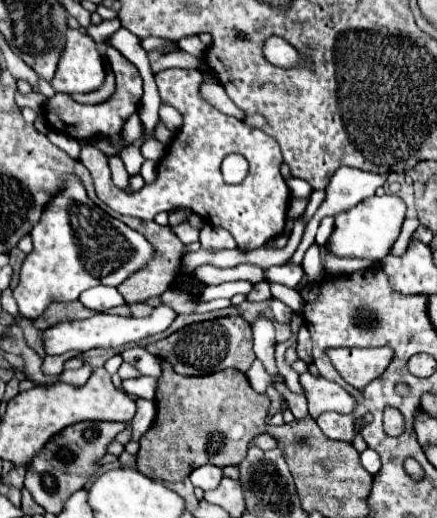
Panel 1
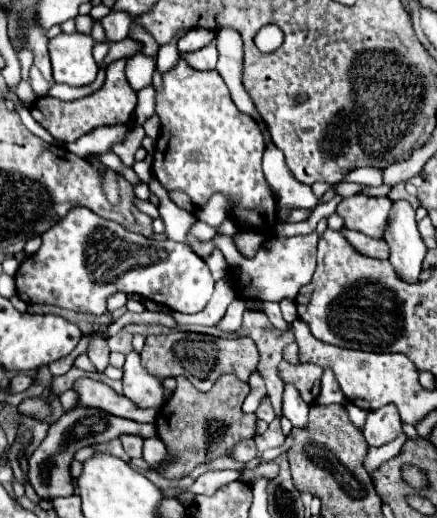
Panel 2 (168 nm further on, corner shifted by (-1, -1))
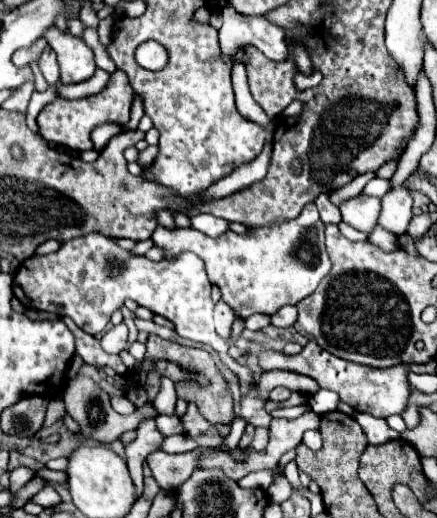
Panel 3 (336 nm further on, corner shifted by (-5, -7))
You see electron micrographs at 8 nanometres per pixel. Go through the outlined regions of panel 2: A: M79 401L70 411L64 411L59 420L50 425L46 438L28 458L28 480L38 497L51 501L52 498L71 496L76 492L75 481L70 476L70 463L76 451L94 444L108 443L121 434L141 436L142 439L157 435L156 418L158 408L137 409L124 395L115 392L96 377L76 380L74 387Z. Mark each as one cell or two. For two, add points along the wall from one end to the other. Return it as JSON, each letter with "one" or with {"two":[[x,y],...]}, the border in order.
{"A":{"two":[[76,405],[99,407],[119,417],[149,422],[154,425]]}}

